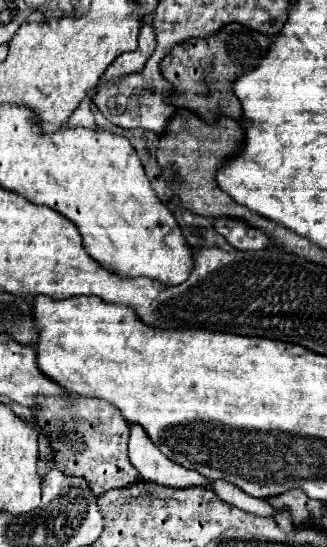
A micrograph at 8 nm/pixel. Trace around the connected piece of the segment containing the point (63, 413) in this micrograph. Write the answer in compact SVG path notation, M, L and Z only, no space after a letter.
M40 397L38 407L32 411L32 415L52 441L52 449L56 453L54 465L66 473L86 477L92 493L102 495L108 489L140 481L140 473L136 473L136 467L128 459L128 423L114 405L86 397Z

